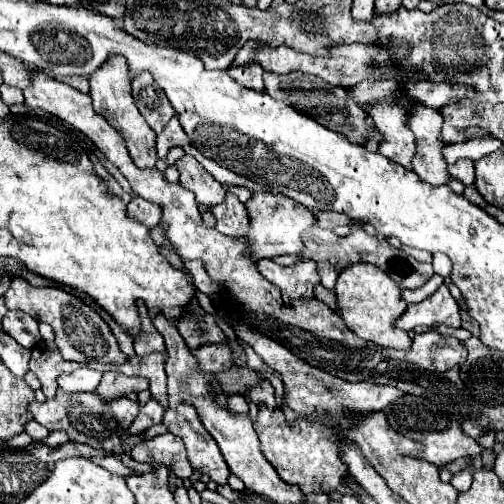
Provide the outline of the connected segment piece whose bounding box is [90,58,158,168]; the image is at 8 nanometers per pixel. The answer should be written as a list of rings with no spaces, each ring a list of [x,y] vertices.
[[[110,58],[100,70],[96,70],[96,74],[92,74],[90,96],[94,102],[94,110],[98,114],[102,114],[112,126],[116,126],[116,130],[126,140],[126,146],[128,146],[128,152],[130,152],[130,158],[134,160],[134,164],[138,168],[154,168],[156,158],[158,158],[156,156],[156,134],[144,122],[142,114],[138,112],[132,92],[130,92],[130,82],[132,82],[132,78],[128,78],[128,68],[124,66],[124,58]]]

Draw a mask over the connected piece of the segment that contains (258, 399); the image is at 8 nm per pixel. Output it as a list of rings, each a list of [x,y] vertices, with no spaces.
[[[260,380],[256,386],[252,386],[248,392],[244,392],[246,402],[254,402],[254,404],[266,404],[272,410],[276,408],[276,400],[274,400],[274,388],[268,380]]]

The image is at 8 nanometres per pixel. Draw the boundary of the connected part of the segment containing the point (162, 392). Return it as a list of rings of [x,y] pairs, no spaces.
[[[148,354],[148,356],[132,356],[126,364],[118,366],[118,372],[128,376],[148,378],[150,398],[160,402],[162,408],[168,408],[167,375],[164,372],[164,356]]]

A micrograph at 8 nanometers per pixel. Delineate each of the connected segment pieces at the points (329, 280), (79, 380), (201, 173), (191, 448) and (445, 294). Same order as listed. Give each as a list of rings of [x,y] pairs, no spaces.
[[[318,228],[318,238],[310,238],[308,234],[304,234],[304,258],[312,258],[316,264],[318,264],[318,270],[320,270],[320,276],[322,276],[322,286],[316,286],[314,288],[314,294],[320,302],[324,302],[326,306],[330,306],[332,310],[336,310],[336,294],[330,292],[334,290],[334,284],[336,284],[336,278],[338,274],[350,266],[350,264],[356,264],[356,262],[368,262],[368,264],[374,264],[378,266],[380,270],[384,270],[400,288],[404,286],[412,286],[412,288],[418,288],[422,286],[432,274],[432,264],[422,264],[422,262],[416,262],[412,256],[408,256],[404,250],[396,250],[392,248],[386,240],[382,238],[374,238],[374,236],[368,236],[364,230],[360,228],[354,228],[350,236],[346,238],[340,238],[336,236],[332,230],[322,230]]]
[[[82,366],[72,374],[58,376],[58,386],[64,392],[92,392],[100,384],[100,378],[102,378],[102,372]]]
[[[184,156],[176,162],[180,172],[180,186],[194,192],[196,202],[206,206],[216,206],[224,202],[226,190],[220,182],[216,182],[192,156]]]
[[[178,404],[164,414],[164,426],[182,438],[194,472],[208,474],[216,484],[226,484],[228,466],[216,446],[216,440],[204,430],[198,412],[190,404]]]
[[[442,284],[430,298],[418,304],[410,304],[406,314],[396,320],[396,326],[410,332],[416,326],[432,326],[432,324],[446,324],[452,328],[460,328],[460,308],[454,302],[446,284]]]

